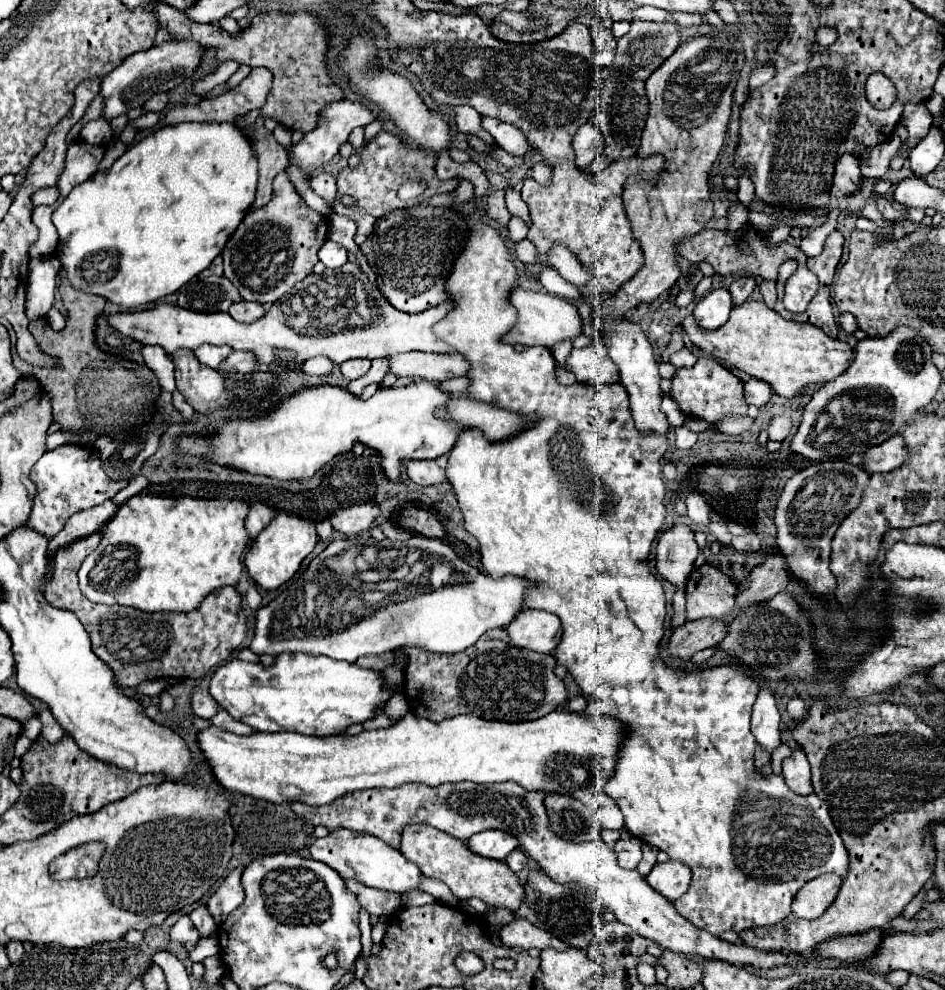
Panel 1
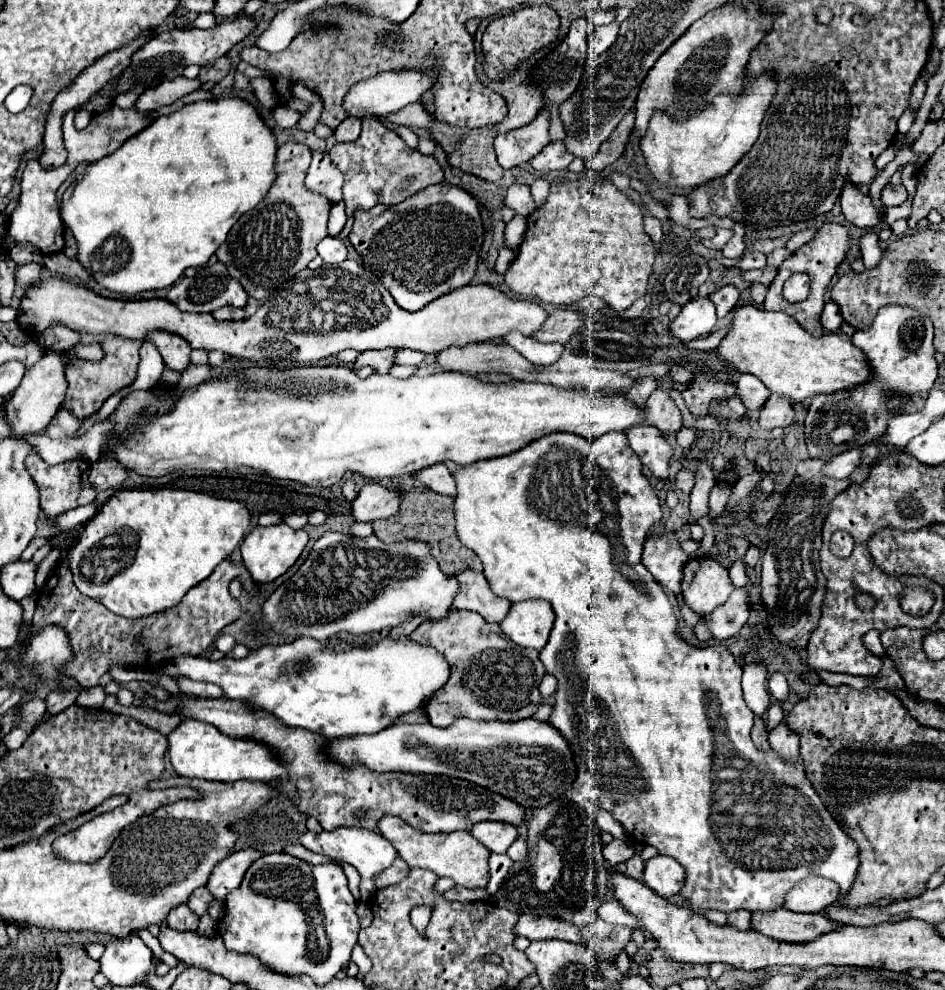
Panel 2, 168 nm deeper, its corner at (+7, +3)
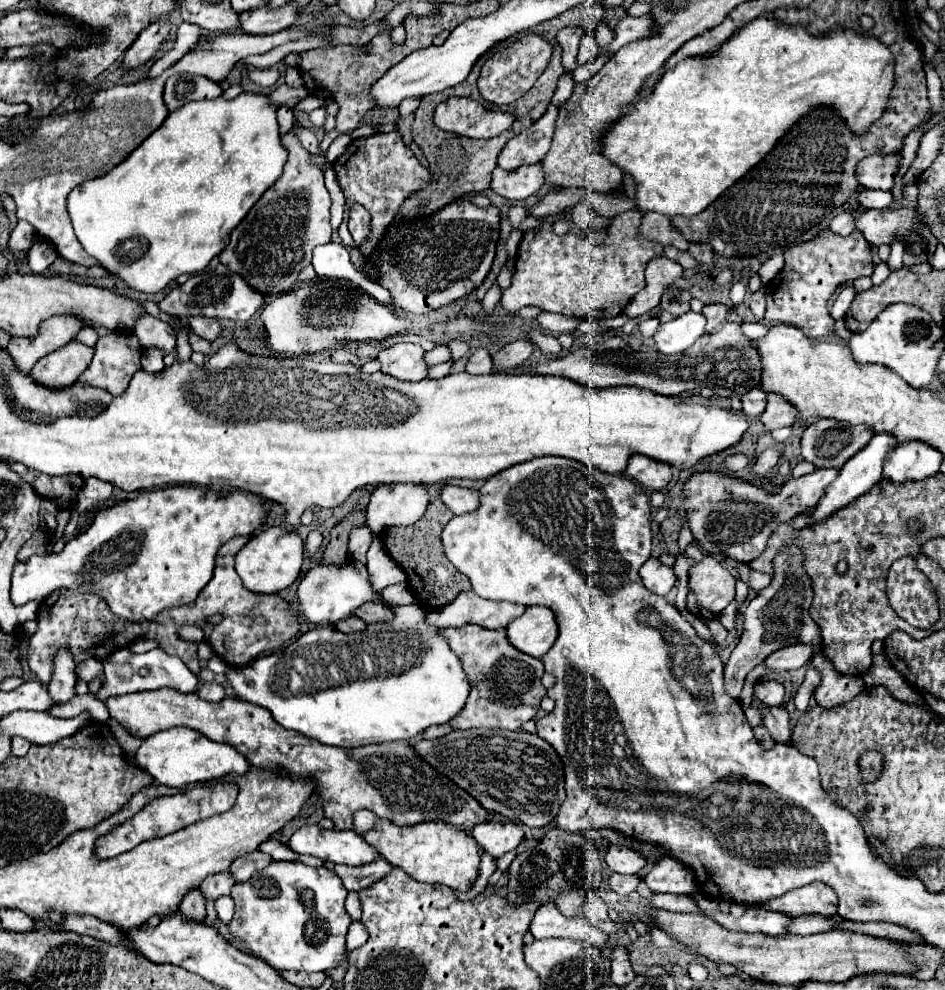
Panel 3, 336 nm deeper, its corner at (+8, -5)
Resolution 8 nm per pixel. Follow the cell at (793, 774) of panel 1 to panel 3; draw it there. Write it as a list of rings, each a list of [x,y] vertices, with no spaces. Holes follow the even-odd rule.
[[[764,708],[762,716],[764,716],[762,722],[768,728],[770,736],[774,738],[774,742],[776,744],[790,744],[792,730],[790,730],[788,712],[784,708]]]

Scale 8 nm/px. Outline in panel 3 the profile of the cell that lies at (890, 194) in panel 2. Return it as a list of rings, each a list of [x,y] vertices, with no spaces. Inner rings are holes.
[[[862,188],[860,194],[858,194],[858,202],[860,202],[864,208],[882,210],[882,208],[888,208],[888,206],[892,204],[892,194],[890,194],[890,192],[884,192],[884,190]]]

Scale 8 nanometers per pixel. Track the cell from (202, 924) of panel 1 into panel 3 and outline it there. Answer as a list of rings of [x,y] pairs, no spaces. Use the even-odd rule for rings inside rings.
[[[220,872],[218,876],[210,876],[200,884],[200,892],[204,900],[218,900],[224,894],[230,894],[234,880],[230,880],[230,872]]]

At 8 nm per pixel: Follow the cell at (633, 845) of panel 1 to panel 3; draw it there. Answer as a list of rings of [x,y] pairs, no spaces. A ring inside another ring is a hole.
[[[610,844],[606,852],[606,864],[610,866],[612,872],[618,872],[618,874],[638,874],[638,870],[644,868],[646,862],[638,850]]]

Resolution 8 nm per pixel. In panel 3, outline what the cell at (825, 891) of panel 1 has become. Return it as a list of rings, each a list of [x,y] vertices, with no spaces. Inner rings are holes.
[[[812,882],[808,886],[790,890],[770,902],[764,904],[770,910],[778,910],[788,916],[806,916],[806,914],[836,914],[838,908],[838,898],[836,892],[822,884],[822,882]]]

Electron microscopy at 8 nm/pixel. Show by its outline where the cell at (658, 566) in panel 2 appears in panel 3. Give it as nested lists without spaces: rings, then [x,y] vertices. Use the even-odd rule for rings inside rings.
[[[650,556],[646,560],[646,564],[642,564],[640,568],[640,576],[642,582],[646,584],[646,588],[654,594],[668,594],[672,590],[672,586],[676,584],[676,574],[670,566],[664,566],[658,558]]]

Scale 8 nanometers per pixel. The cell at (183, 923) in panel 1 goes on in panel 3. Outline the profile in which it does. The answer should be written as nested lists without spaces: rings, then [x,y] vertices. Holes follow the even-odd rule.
[[[198,888],[194,892],[188,892],[188,896],[182,900],[178,912],[182,912],[180,916],[184,918],[184,922],[202,924],[202,920],[206,916],[206,902],[202,900],[202,894],[198,892]]]

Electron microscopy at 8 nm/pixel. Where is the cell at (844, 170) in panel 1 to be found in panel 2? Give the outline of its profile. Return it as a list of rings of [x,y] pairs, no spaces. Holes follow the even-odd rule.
[[[851,182],[845,184],[841,192],[841,208],[845,218],[859,228],[875,228],[881,220],[881,212],[875,208],[873,200],[861,194]]]

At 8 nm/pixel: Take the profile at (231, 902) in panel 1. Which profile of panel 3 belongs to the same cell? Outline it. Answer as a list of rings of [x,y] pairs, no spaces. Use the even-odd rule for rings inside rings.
[[[254,850],[254,852],[234,860],[232,866],[230,866],[230,874],[232,874],[234,882],[246,882],[248,878],[252,878],[260,870],[264,870],[270,862],[272,862],[272,858],[268,854],[264,854],[260,850]]]

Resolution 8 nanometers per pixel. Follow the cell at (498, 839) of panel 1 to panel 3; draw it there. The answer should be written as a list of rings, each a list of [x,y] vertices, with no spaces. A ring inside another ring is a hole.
[[[490,820],[486,824],[474,826],[472,830],[474,840],[478,846],[488,852],[492,858],[500,858],[510,850],[516,850],[518,844],[524,840],[524,832],[516,824],[502,824],[496,820]]]

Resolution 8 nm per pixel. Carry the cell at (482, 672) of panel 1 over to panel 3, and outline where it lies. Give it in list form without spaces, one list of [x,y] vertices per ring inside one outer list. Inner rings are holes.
[[[466,624],[460,628],[442,630],[452,652],[460,658],[462,670],[470,680],[470,694],[464,708],[448,722],[452,730],[468,728],[504,728],[518,730],[524,722],[532,720],[540,708],[540,700],[546,696],[546,688],[540,684],[544,666],[538,658],[518,652],[506,638],[506,630],[488,630],[482,626]]]

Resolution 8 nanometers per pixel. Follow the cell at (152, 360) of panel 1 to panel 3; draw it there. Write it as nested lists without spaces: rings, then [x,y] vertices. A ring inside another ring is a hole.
[[[144,352],[142,356],[142,370],[150,372],[150,374],[158,374],[164,370],[164,362],[162,362],[162,352]]]

